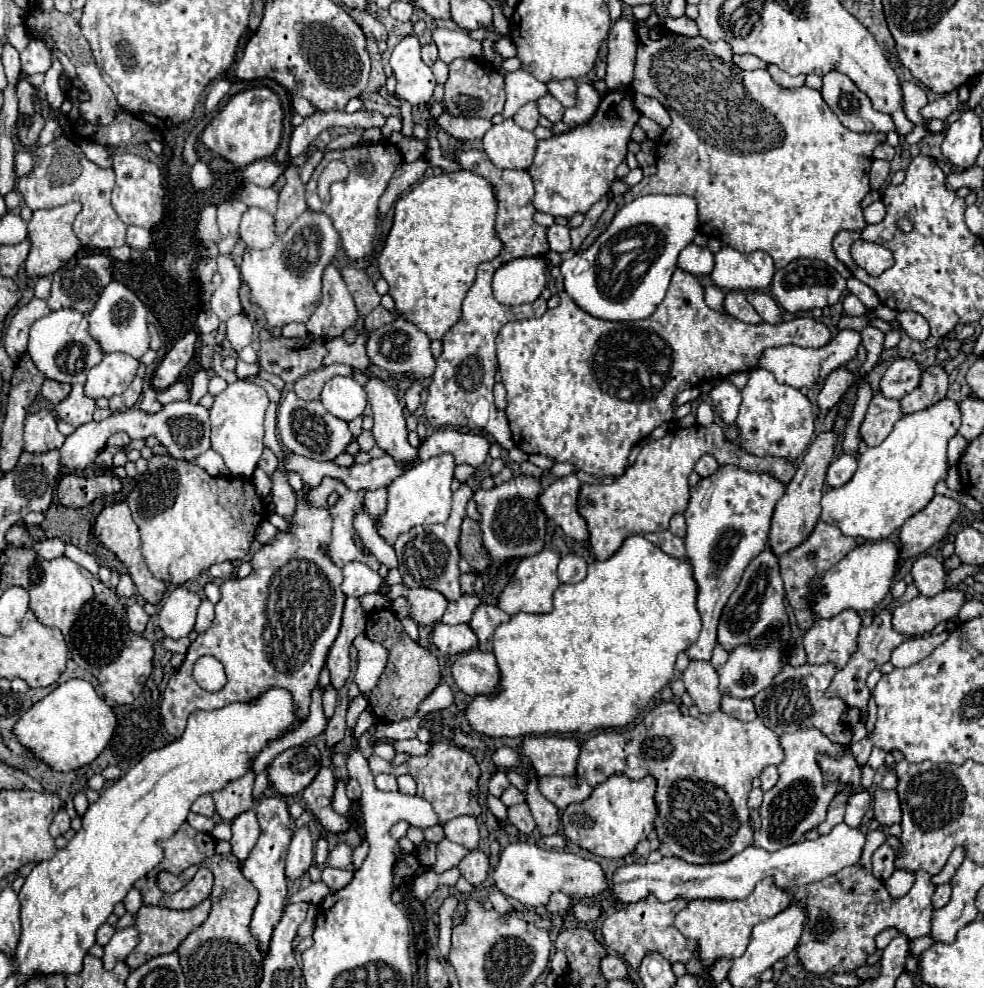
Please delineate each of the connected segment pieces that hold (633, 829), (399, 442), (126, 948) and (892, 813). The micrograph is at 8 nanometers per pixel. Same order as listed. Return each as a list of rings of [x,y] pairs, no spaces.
[[[622,774],[610,776],[606,782],[594,788],[588,800],[580,804],[570,804],[562,812],[562,830],[568,840],[596,856],[624,858],[638,846],[638,842],[646,840],[648,834],[654,830],[654,792],[656,780],[652,776],[646,776],[642,780],[630,780]]]
[[[370,378],[364,390],[374,412],[372,434],[376,438],[376,444],[402,466],[414,462],[418,456],[418,448],[408,444],[404,408],[400,406],[396,394],[380,378]]]
[[[134,926],[118,930],[112,936],[112,940],[104,946],[104,956],[102,956],[104,970],[112,970],[116,962],[126,960],[126,956],[136,948],[136,944],[138,944],[138,932]]]
[[[876,788],[876,792],[874,792],[874,816],[882,826],[900,824],[902,812],[900,812],[898,794],[894,790]]]

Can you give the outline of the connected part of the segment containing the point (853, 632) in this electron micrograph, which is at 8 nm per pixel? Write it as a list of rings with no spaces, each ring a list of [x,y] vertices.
[[[844,610],[830,620],[816,620],[804,634],[808,664],[834,664],[842,670],[858,648],[858,630],[862,622],[856,610]]]

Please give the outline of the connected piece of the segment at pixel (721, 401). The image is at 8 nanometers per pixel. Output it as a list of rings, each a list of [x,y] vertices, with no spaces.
[[[722,380],[710,390],[710,398],[712,398],[712,406],[714,406],[716,414],[726,424],[734,424],[738,408],[740,408],[740,402],[742,402],[740,390],[734,384],[730,384],[728,380]]]

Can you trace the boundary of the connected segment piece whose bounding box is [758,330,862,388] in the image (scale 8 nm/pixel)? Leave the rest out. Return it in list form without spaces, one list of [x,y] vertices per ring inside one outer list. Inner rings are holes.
[[[840,330],[826,346],[822,348],[800,348],[800,346],[778,346],[778,348],[770,348],[764,350],[760,354],[758,366],[766,368],[768,372],[772,372],[776,376],[776,382],[780,384],[788,384],[794,388],[812,388],[816,384],[820,384],[834,368],[846,364],[848,360],[852,360],[856,356],[856,348],[860,344],[860,332],[856,330]]]

